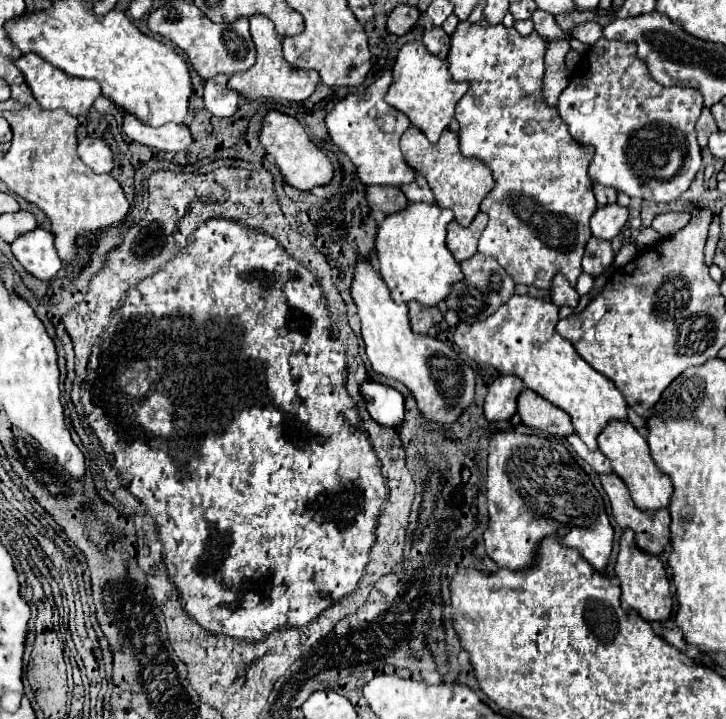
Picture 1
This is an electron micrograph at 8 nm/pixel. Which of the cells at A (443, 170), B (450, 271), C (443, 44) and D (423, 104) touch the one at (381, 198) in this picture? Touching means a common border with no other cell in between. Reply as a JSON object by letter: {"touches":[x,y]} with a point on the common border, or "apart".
{"A":"apart","B":{"touches":[397,210]},"C":"apart","D":"apart"}

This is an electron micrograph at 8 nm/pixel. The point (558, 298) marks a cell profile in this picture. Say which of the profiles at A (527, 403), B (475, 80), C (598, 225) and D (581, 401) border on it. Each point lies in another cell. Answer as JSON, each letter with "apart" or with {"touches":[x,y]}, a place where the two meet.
{"A":"apart","B":{"touches":[564,276]},"C":"apart","D":{"touches":[551,300]}}

